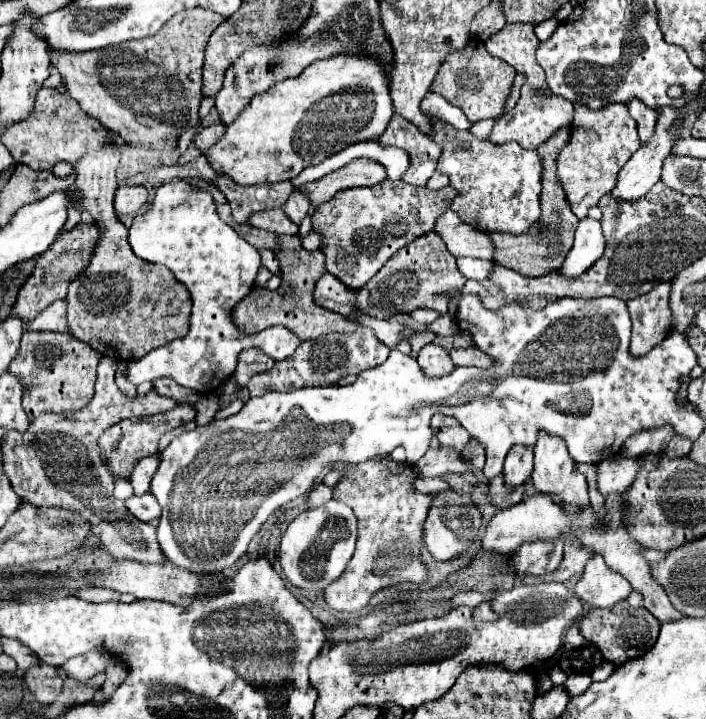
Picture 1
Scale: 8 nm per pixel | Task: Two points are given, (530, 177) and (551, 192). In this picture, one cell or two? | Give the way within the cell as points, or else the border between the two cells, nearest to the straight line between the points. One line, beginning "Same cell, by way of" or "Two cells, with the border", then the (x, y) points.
Two cells, with the border (489, 234), (493, 232), (515, 233), (516, 235), (527, 233), (528, 229), (540, 220), (543, 161), (536, 150)

